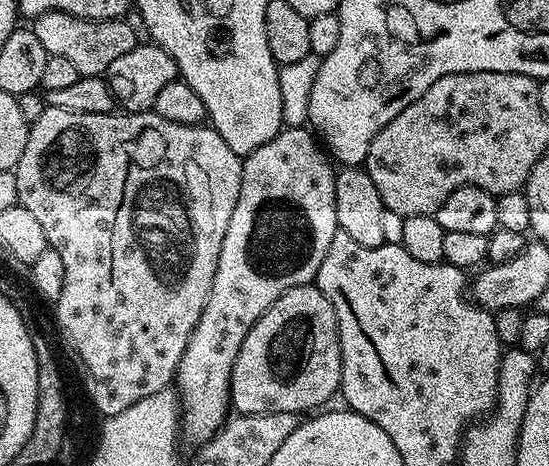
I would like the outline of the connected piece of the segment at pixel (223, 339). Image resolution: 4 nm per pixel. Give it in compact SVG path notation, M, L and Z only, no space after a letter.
M283 126L282 130L276 133L276 137L272 137L272 141L260 145L260 149L256 149L251 155L242 159L240 197L236 201L236 209L232 209L232 221L228 221L228 233L224 233L224 245L220 245L220 261L216 261L216 277L212 277L212 289L208 293L204 313L200 313L200 321L184 349L184 357L180 357L180 365L176 374L176 394L180 404L180 435L185 442L187 439L188 442L194 443L193 445L204 444L225 425L232 411L230 382L232 381L232 369L236 365L236 353L240 353L240 345L244 345L244 337L248 337L252 325L256 325L256 321L260 321L260 317L264 317L266 310L288 289L305 287L317 280L320 261L324 261L324 253L328 253L328 245L332 245L332 237L339 231L336 221L335 174L335 164L328 158L323 144L306 127Z

